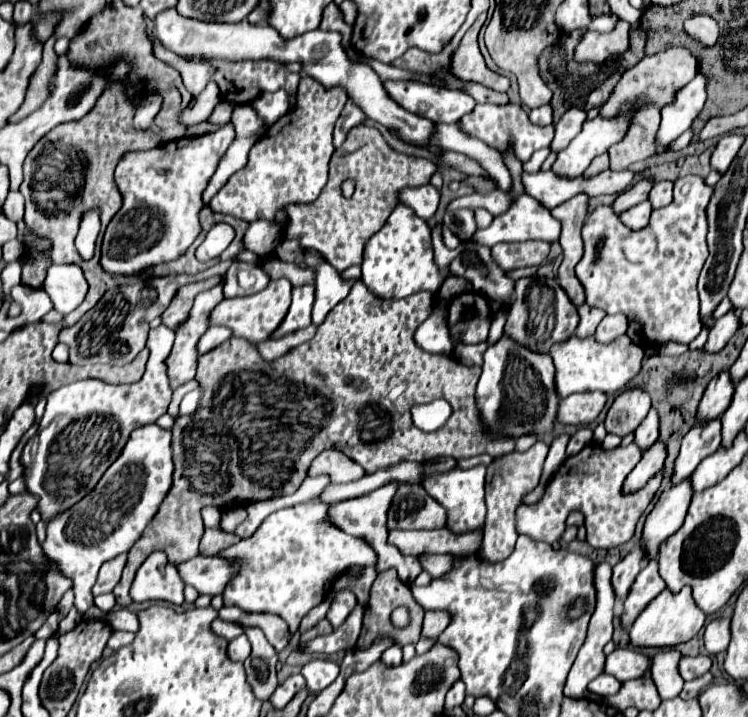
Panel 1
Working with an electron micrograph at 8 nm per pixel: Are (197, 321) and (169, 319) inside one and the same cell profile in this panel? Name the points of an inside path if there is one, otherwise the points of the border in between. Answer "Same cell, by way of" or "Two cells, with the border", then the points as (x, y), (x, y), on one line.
Two cells, with the border (174, 330), (177, 328), (177, 325), (180, 325), (189, 316), (189, 311), (193, 308), (195, 297), (203, 291), (216, 287), (223, 277)

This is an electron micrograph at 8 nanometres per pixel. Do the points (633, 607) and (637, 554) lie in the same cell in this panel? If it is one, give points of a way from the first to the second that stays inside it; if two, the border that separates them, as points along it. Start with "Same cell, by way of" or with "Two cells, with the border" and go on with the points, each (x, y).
Two cells, with the border (624, 599), (627, 598), (637, 575), (644, 569), (646, 562)

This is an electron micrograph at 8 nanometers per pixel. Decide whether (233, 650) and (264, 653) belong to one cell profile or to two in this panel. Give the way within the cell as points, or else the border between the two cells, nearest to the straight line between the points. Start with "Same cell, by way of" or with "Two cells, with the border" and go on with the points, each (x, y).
Two cells, with the border (244, 632), (246, 633), (249, 643), (252, 647), (251, 654), (249, 655), (249, 657), (247, 657), (247, 660), (244, 662)

